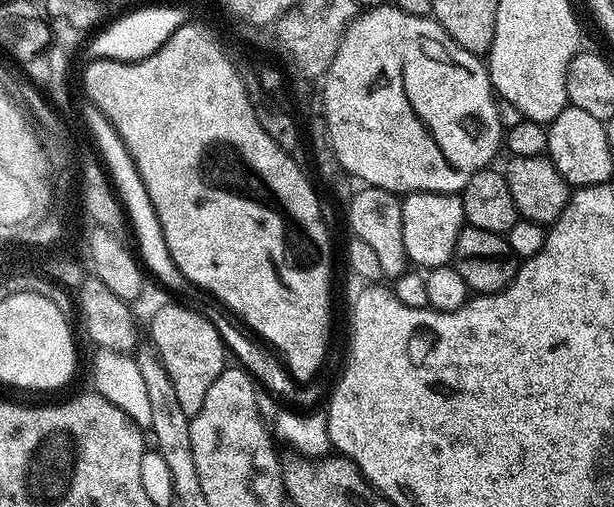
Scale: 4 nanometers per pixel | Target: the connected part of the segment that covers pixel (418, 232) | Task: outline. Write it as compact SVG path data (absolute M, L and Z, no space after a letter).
M410 192L401 200L401 217L403 246L409 255L410 265L428 270L452 261L455 242L461 229L466 227L460 195L447 192Z

